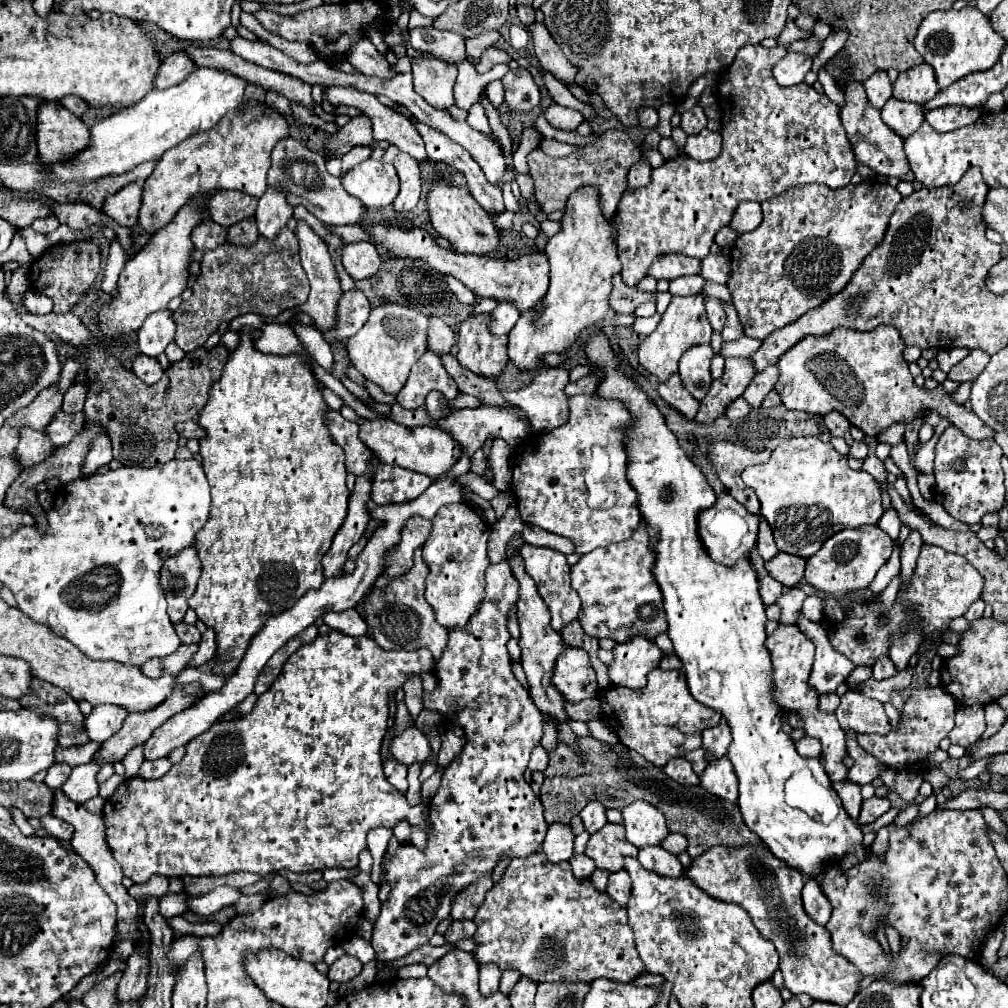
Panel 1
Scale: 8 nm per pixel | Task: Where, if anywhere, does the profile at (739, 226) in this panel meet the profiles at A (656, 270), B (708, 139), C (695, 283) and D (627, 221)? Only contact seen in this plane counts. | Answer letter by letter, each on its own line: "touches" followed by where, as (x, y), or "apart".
A: apart
B: apart
C: apart
D: touches (739, 203)

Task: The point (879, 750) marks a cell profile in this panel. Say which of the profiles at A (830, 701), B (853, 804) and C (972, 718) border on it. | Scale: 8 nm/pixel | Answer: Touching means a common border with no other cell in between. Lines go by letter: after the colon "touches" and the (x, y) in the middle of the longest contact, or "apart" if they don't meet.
A: apart
B: apart
C: touches (953, 722)

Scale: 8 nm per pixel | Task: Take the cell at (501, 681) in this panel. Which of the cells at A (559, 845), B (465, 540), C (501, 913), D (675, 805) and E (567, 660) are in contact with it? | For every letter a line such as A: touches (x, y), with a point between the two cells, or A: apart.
A: touches (544, 836)
B: touches (480, 604)
C: touches (527, 857)
D: touches (543, 811)
E: apart

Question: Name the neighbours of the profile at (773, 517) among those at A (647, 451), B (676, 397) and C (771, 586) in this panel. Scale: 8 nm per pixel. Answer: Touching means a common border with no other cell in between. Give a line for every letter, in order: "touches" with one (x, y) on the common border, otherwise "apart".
A: apart
B: apart
C: apart

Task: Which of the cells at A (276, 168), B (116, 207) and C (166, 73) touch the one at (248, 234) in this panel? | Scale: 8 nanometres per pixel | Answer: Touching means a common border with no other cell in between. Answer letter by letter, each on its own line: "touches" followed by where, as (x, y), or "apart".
A: apart
B: apart
C: apart

